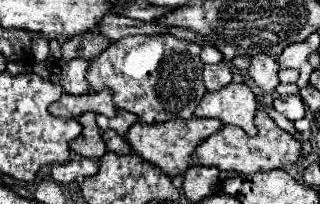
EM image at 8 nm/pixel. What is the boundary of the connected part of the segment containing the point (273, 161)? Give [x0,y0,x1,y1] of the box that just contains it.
[191,108,301,174]

